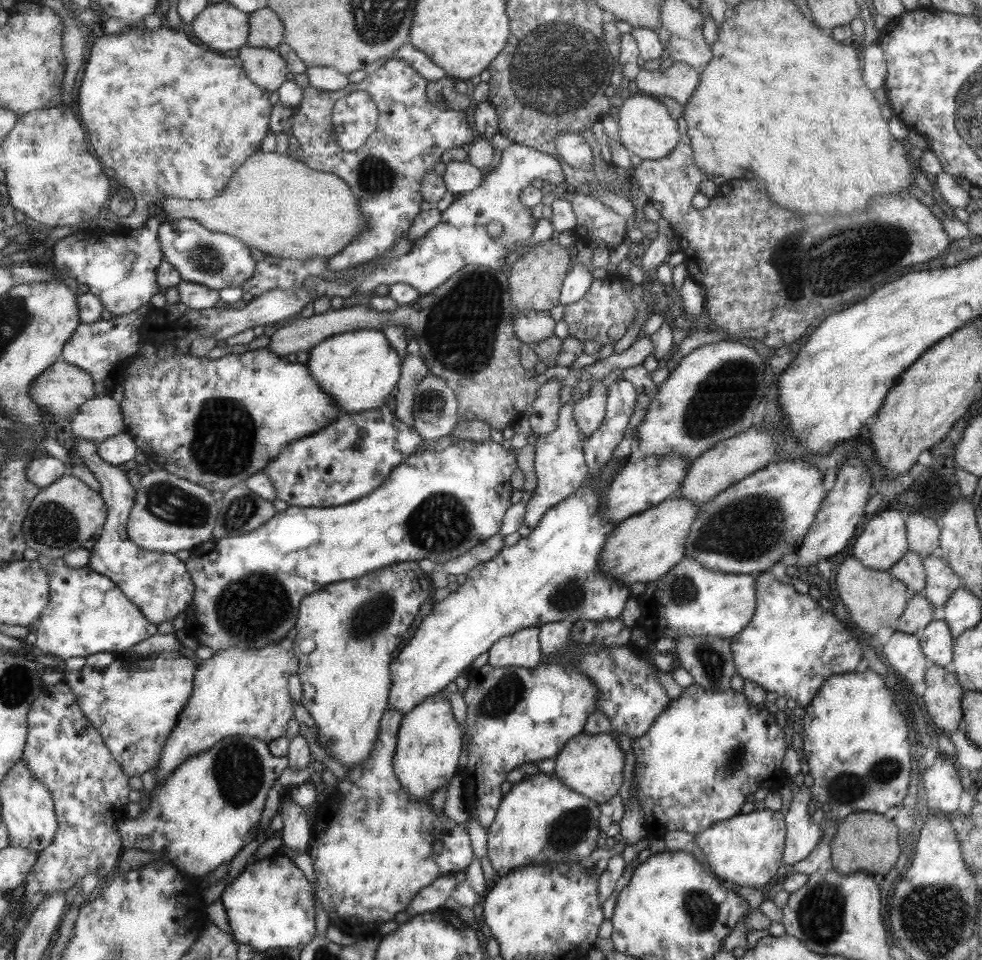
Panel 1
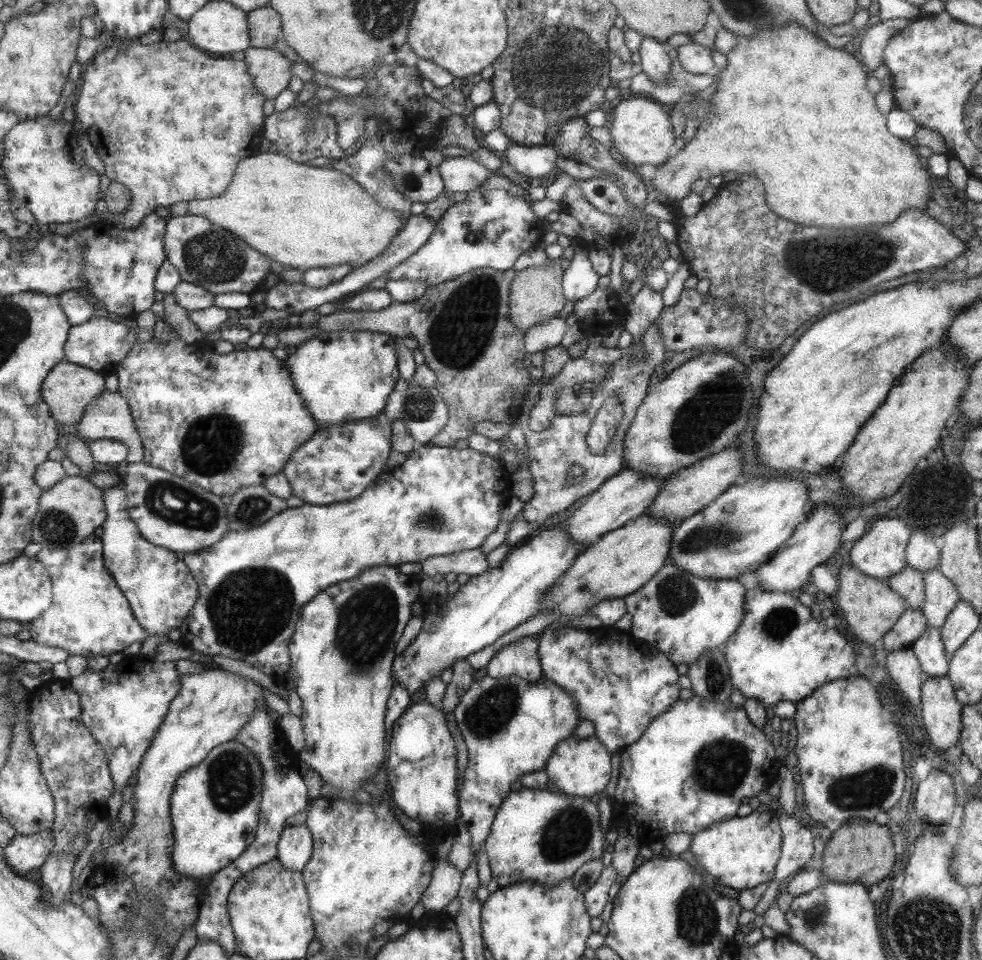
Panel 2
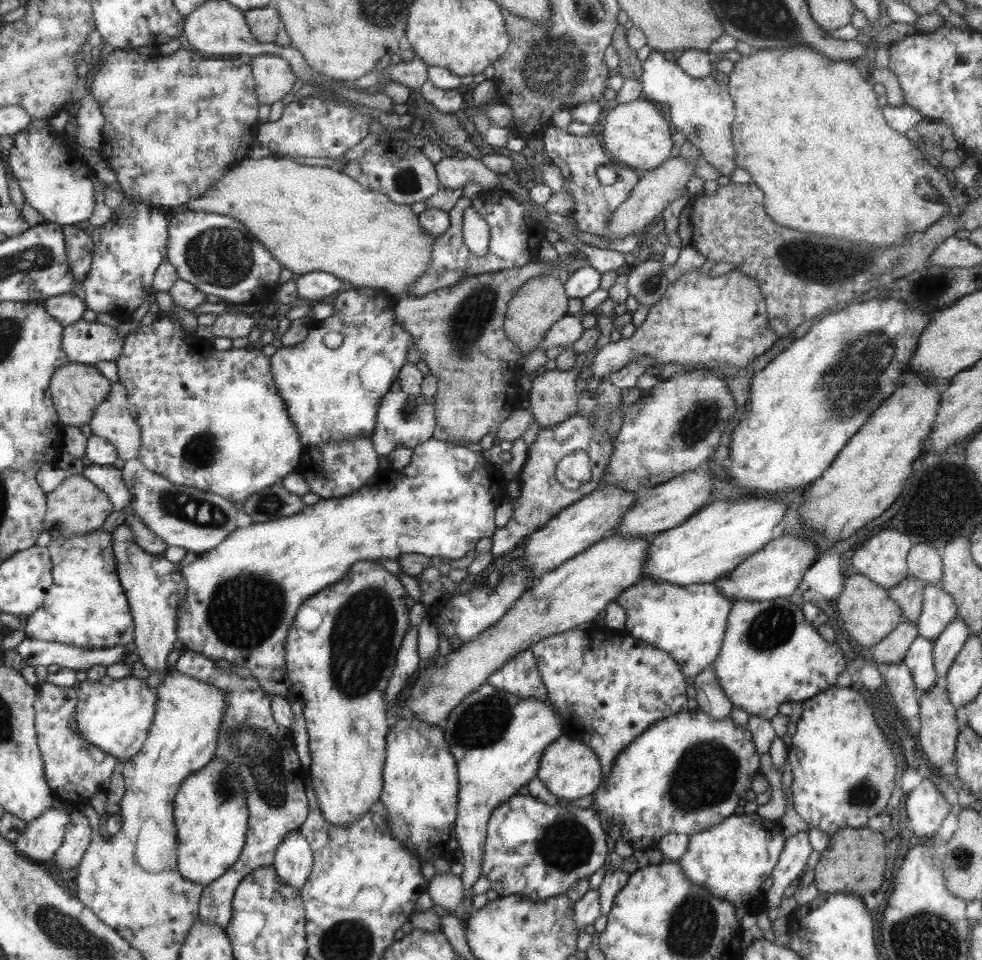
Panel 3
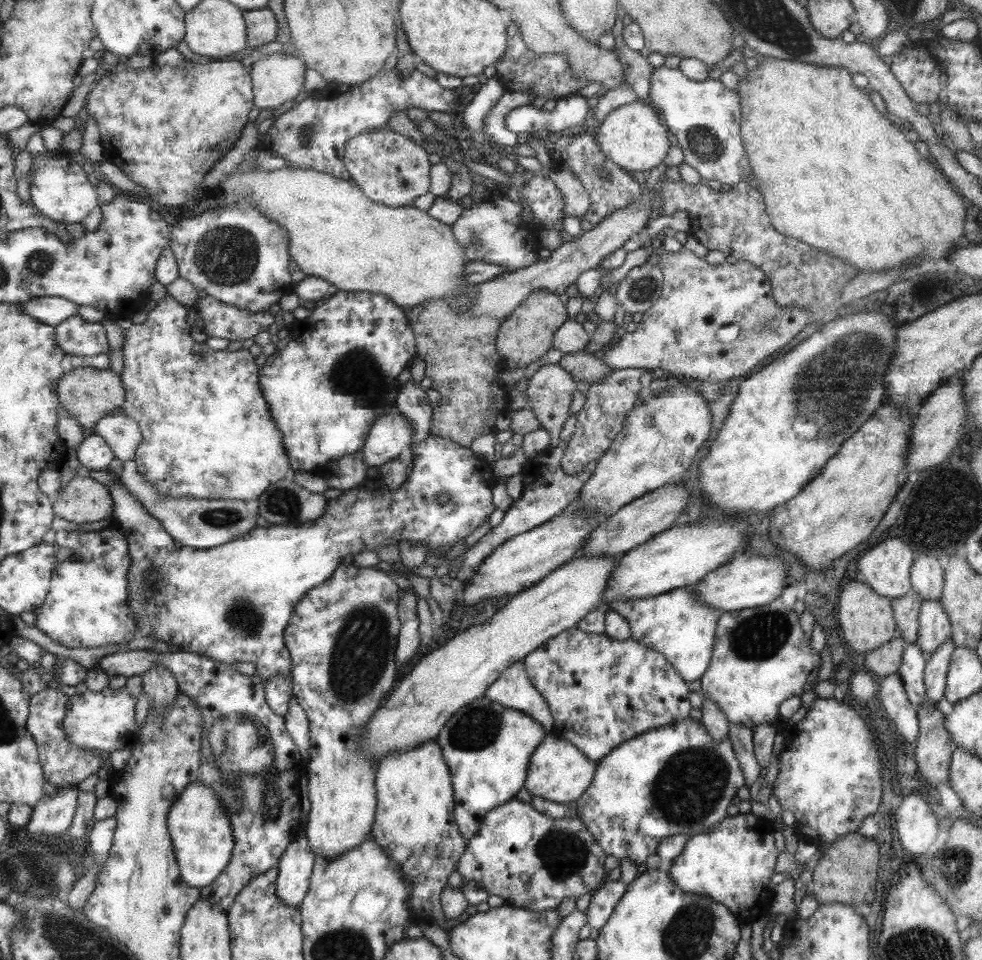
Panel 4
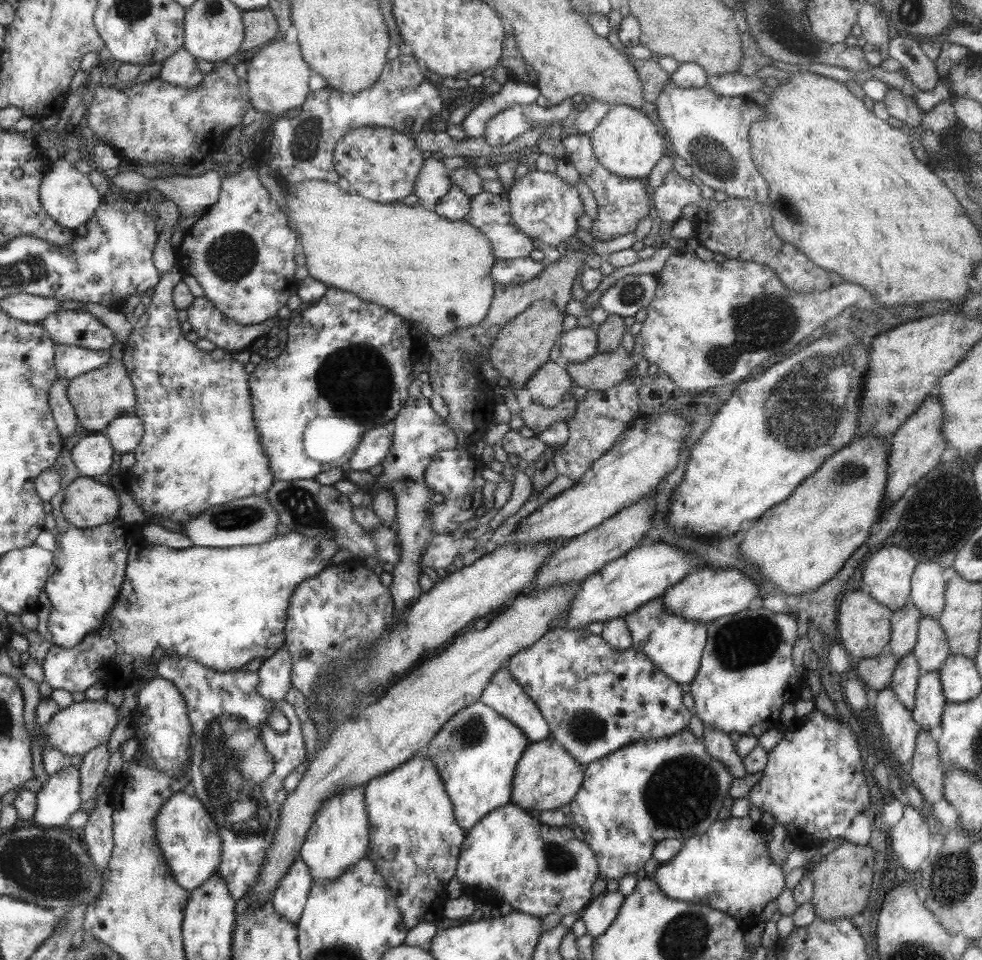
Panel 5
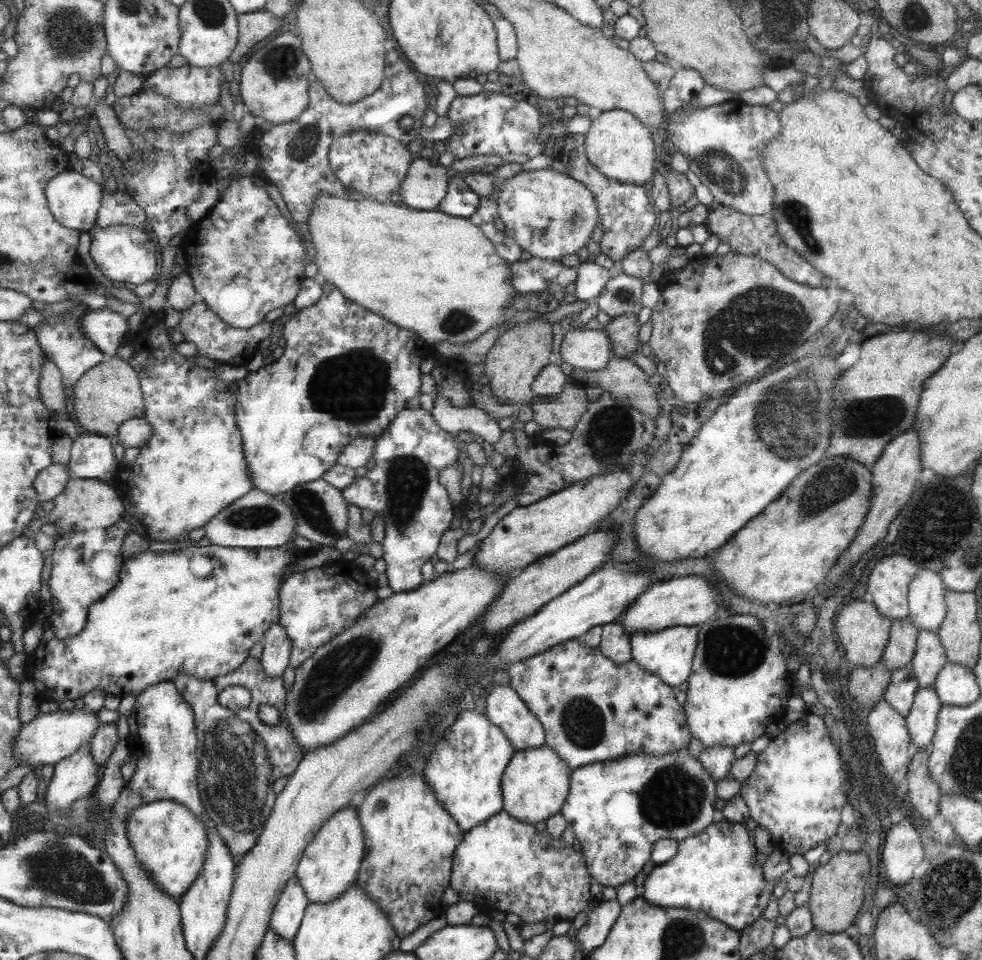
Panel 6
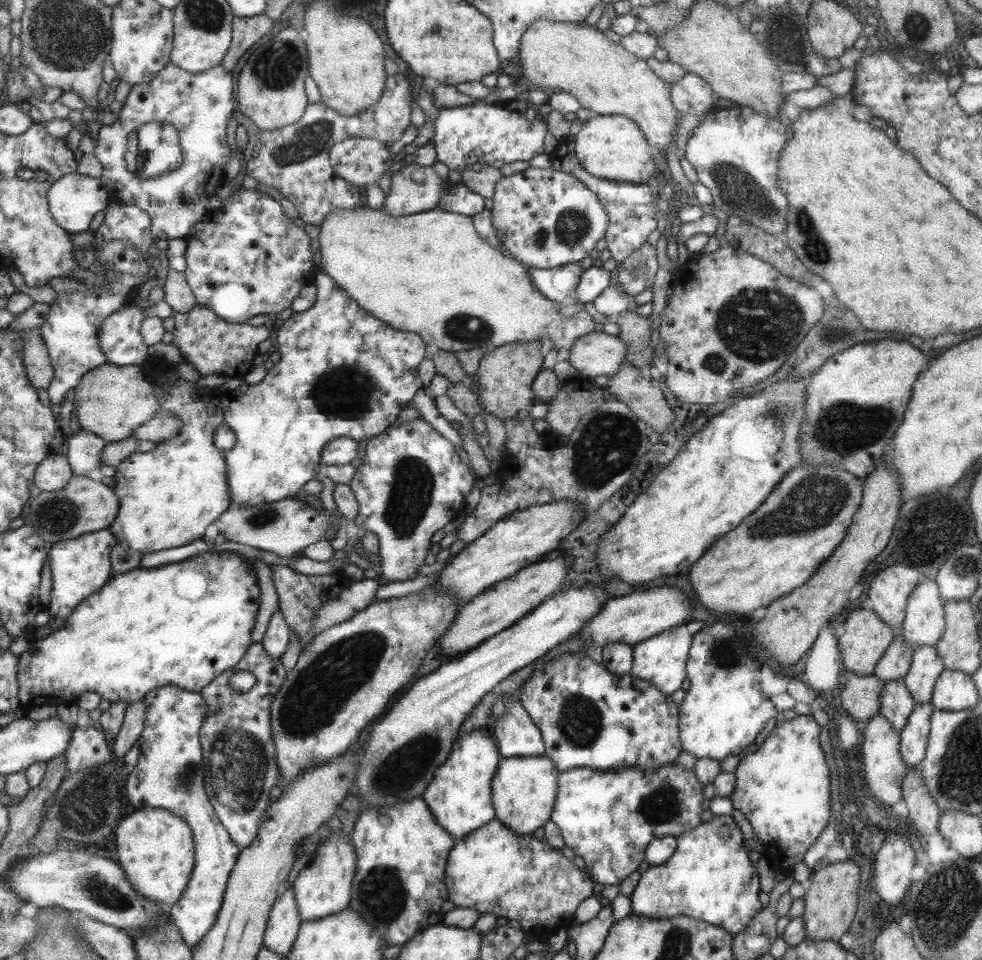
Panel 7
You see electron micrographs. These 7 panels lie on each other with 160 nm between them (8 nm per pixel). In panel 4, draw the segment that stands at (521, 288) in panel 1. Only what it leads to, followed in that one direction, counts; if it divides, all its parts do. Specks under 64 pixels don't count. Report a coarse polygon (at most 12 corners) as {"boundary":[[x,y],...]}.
{"boundary":[[531,291],[498,328],[505,368],[533,362],[567,320],[555,293]]}

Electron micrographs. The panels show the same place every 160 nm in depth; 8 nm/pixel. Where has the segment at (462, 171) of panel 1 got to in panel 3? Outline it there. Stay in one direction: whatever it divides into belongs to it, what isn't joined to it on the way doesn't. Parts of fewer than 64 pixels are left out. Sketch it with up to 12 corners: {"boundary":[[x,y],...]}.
{"boundary":[[443,156],[434,167],[443,189],[475,182],[501,190],[498,173],[480,159]]}

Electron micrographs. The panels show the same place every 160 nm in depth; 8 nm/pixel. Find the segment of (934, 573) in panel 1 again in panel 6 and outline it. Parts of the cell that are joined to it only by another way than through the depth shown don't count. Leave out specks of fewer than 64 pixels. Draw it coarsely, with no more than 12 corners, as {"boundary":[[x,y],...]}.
{"boundary":[[919,629],[909,662],[918,688],[946,663],[938,634]]}

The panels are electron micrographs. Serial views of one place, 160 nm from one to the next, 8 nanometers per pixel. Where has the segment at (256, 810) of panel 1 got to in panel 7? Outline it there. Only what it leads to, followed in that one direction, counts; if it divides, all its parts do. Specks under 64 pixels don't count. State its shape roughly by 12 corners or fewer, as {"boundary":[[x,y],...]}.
{"boundary":[[162,808],[115,830],[135,890],[174,905],[195,870],[194,830]]}

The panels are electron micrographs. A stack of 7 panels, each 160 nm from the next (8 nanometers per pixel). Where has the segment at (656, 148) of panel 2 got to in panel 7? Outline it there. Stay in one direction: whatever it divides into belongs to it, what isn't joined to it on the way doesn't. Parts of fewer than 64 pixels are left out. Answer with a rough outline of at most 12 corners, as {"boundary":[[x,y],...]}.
{"boundary":[[592,115],[574,135],[594,177],[643,184],[655,172],[642,129]]}

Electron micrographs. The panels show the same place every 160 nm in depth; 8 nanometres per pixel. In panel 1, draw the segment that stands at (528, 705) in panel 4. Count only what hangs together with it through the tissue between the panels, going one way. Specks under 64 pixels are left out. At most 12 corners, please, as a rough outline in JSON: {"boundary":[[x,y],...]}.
{"boundary":[[538,627],[499,639],[487,651],[494,667],[535,668]]}

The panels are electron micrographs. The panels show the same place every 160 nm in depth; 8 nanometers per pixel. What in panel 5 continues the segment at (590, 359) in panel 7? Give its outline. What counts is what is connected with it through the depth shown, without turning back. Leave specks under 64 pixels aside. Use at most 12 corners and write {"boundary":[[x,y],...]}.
{"boundary":[[589,327],[564,330],[559,338],[561,362],[583,362],[597,354]]}

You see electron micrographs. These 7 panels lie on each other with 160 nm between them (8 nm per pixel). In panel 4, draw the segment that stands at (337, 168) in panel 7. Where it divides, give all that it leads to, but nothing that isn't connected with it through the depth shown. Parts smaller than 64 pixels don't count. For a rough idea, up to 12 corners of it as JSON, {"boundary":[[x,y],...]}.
{"boundary":[[390,125],[358,134],[343,164],[375,204],[430,187],[427,150]]}

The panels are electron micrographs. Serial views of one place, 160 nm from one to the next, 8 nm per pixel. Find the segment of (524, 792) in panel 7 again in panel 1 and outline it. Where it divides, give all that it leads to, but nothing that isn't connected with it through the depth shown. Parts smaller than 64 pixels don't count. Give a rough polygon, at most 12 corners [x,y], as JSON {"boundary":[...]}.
{"boundary":[[609,733],[579,734],[554,758],[553,776],[596,803],[623,782]]}

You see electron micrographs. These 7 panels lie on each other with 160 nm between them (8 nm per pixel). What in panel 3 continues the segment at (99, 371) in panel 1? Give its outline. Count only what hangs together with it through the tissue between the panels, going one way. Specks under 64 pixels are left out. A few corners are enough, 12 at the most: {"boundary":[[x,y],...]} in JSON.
{"boundary":[[81,319],[66,327],[73,363],[118,361],[122,327]]}

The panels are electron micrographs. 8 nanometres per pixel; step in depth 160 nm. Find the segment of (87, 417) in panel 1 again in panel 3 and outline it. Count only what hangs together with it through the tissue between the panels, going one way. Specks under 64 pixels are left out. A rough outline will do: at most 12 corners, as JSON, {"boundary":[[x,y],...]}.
{"boundary":[[111,383],[110,395],[89,424],[110,440],[123,461],[138,459],[142,430],[131,414],[127,389]]}

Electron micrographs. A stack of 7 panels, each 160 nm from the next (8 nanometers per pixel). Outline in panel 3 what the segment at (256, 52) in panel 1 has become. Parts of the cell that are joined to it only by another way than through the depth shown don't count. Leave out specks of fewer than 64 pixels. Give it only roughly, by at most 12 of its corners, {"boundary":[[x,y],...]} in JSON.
{"boundary":[[274,54],[252,56],[258,99],[286,101],[297,79],[289,61]]}

